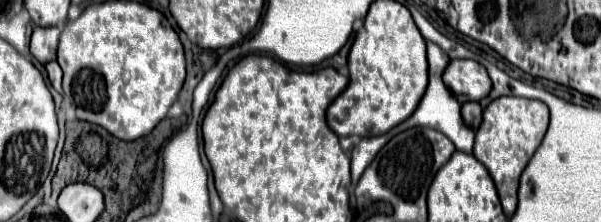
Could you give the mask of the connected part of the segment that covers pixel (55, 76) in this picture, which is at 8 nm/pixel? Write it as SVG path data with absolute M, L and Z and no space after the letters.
M51 61L51 63L45 65L45 69L47 69L47 77L49 77L53 89L57 93L61 93L61 67L59 67L59 63L57 61Z

